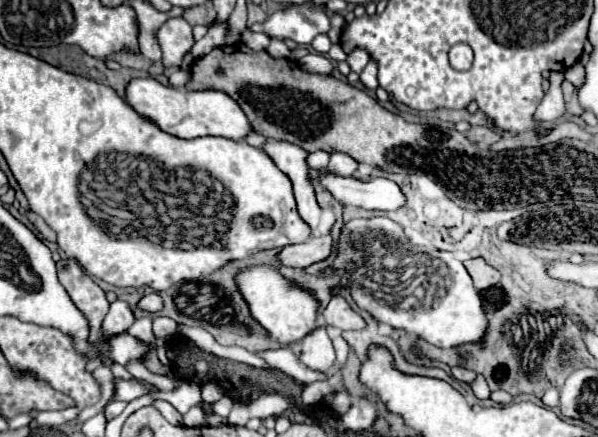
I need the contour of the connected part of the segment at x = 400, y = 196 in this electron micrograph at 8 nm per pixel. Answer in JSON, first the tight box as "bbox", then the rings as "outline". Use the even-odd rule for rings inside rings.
{"bbox":[313,168,407,210],"outline":[[[323,168],[315,170],[313,184],[321,184],[341,204],[353,204],[365,210],[397,210],[407,204],[403,190],[389,178],[359,180],[355,176],[341,176]]]}

